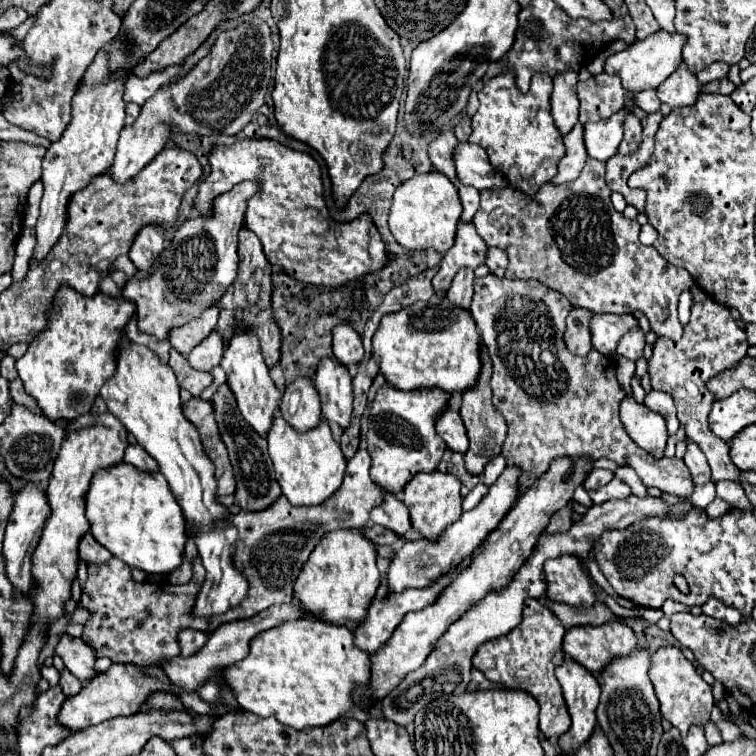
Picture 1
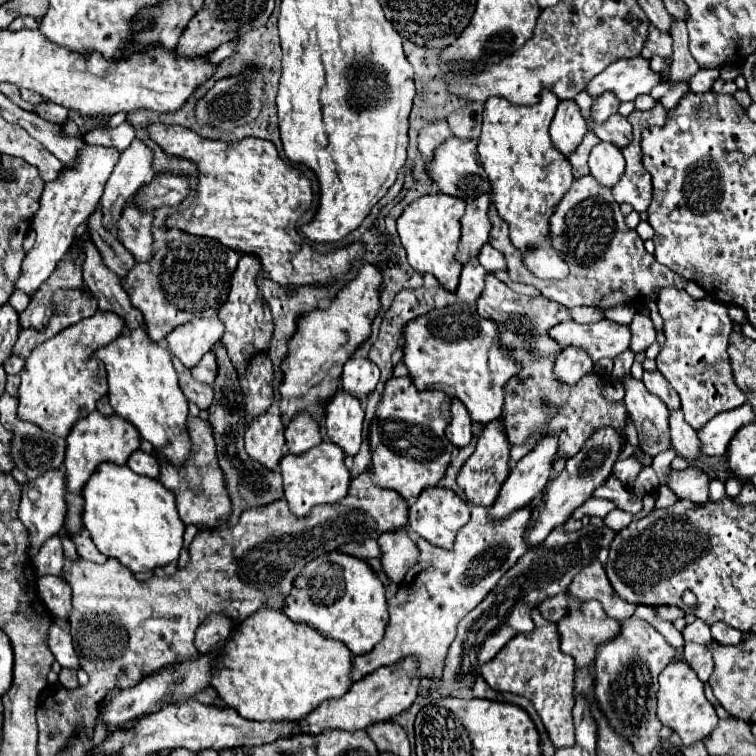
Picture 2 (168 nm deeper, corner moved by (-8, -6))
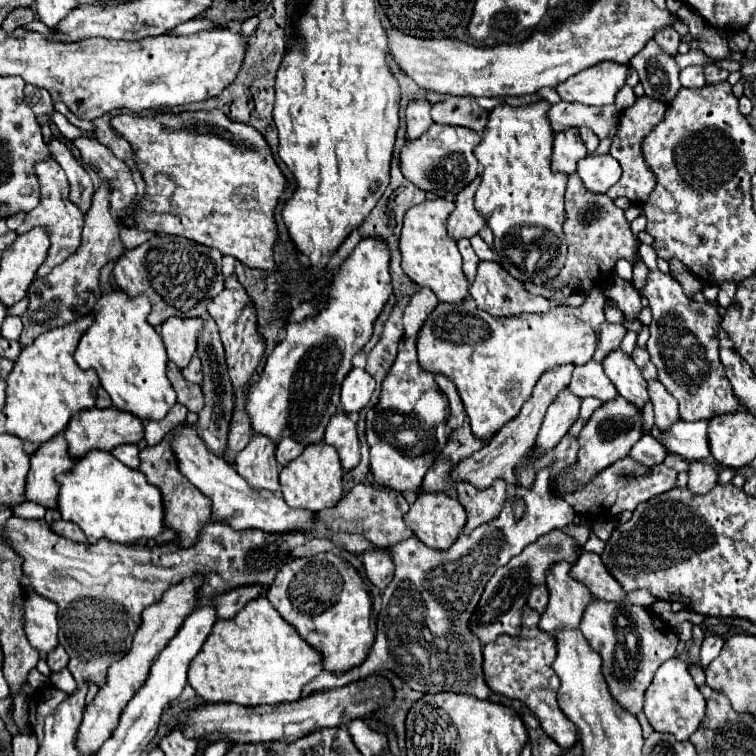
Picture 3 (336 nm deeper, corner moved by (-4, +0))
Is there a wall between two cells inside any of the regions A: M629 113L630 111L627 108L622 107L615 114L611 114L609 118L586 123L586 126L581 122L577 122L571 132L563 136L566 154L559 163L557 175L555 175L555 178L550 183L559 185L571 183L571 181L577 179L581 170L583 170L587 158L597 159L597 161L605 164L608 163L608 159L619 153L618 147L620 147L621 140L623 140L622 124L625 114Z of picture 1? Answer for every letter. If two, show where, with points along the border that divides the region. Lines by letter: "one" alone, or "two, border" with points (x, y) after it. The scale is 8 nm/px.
A: two, border (585, 126), (583, 144), (588, 157)

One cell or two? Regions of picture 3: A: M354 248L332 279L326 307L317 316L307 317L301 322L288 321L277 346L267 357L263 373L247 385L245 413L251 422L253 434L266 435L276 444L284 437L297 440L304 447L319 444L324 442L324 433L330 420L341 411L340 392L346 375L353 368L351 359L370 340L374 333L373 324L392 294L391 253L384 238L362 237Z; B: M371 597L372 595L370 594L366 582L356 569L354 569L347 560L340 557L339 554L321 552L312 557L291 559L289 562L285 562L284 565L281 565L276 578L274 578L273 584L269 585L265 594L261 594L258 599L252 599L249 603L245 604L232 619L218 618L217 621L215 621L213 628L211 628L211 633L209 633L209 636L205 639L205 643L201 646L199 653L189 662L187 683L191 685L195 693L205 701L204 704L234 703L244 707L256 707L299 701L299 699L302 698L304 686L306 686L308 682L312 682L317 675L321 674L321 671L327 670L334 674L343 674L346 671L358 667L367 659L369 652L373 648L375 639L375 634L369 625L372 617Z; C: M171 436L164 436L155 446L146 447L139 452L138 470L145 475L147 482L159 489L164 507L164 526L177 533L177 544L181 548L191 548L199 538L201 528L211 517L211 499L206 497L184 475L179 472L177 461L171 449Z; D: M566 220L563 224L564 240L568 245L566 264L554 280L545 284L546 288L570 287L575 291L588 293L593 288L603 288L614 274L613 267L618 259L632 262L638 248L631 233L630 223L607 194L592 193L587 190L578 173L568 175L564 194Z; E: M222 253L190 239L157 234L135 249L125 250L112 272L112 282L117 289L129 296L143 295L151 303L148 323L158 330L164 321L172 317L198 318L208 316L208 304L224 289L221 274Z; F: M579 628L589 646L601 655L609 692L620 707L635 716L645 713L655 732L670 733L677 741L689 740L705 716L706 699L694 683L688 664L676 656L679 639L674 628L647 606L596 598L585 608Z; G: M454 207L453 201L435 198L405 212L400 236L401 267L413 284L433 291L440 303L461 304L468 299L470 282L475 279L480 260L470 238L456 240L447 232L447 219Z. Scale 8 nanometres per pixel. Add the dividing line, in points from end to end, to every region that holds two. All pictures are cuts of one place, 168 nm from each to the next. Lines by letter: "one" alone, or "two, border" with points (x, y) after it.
A: one
B: two, border (265, 594), (278, 614), (321, 656), (321, 666), (323, 669)
C: one
D: one
E: one
F: two, border (675, 656), (665, 660), (654, 672), (643, 693), (642, 710)
G: two, border (457, 240), (457, 248), (461, 256), (461, 268), (469, 282)

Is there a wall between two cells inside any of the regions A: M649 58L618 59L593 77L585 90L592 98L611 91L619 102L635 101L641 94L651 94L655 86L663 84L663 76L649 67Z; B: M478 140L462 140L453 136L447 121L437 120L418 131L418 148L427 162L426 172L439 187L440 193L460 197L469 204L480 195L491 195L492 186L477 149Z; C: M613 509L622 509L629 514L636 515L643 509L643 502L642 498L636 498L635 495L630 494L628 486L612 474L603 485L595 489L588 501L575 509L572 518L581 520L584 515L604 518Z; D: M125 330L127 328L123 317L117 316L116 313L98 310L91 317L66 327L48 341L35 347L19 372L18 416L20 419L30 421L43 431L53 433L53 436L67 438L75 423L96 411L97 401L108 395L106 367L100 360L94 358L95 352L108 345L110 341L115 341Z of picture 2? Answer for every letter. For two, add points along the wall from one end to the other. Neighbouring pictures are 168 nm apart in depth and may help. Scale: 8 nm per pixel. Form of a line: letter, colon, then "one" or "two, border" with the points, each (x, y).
A: one
B: two, border (452, 136), (436, 148), (428, 164)
C: two, border (593, 496), (609, 499), (617, 508)
D: one

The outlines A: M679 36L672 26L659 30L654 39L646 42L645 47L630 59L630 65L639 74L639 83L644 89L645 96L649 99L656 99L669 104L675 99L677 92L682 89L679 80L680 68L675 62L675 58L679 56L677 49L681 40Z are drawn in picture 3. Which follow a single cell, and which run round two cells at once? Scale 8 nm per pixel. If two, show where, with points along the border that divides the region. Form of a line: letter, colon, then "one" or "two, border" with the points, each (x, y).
A: two, border (654, 39), (664, 50), (674, 58)

